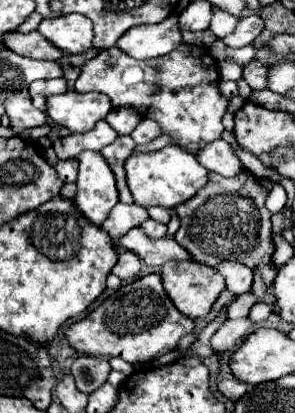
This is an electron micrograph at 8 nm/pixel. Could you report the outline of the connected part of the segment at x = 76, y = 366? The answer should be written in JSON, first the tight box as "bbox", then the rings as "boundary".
{"bbox":[72,355,112,395],"boundary":[[[80,355],[72,363],[72,375],[76,379],[76,387],[86,395],[94,393],[102,383],[106,383],[110,371],[112,367],[104,357]]]}

